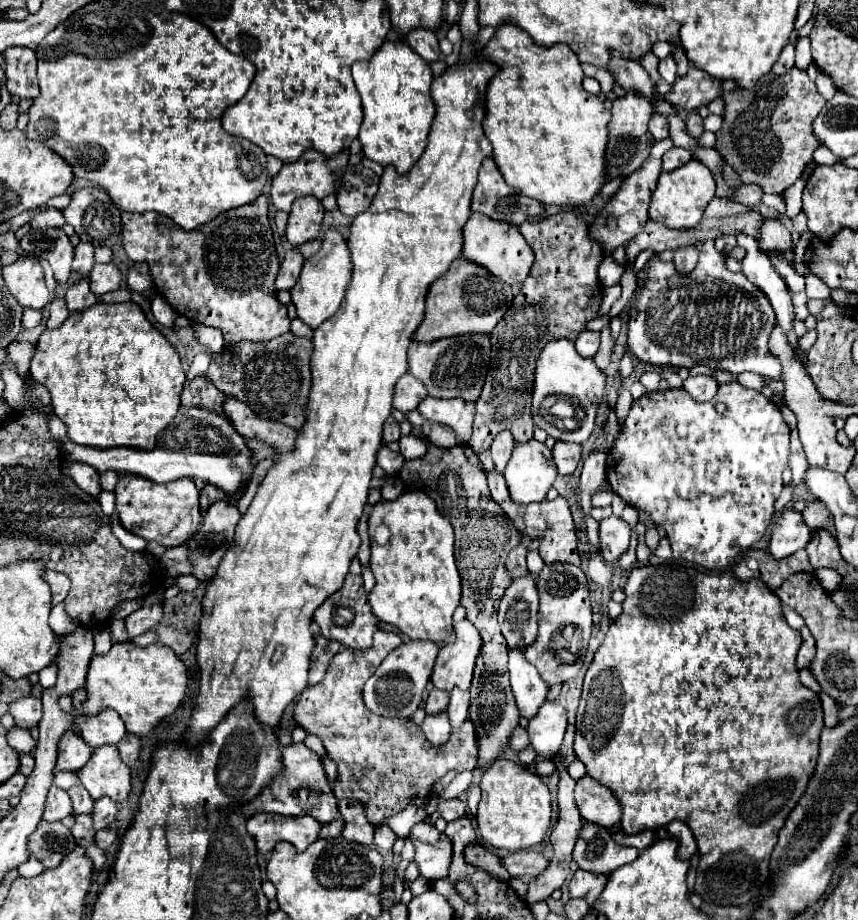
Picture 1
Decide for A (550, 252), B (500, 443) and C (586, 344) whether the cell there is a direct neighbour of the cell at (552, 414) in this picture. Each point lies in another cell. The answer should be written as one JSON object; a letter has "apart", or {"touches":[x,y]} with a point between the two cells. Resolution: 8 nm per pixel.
{"A":{"touches":[534,373]},"B":"apart","C":{"touches":[579,353]}}

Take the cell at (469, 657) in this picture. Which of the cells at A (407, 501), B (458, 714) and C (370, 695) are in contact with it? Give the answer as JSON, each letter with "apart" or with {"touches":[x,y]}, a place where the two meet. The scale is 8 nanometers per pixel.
{"A":{"touches":[453,636]},"B":{"touches":[460,687]},"C":{"touches":[434,662]}}

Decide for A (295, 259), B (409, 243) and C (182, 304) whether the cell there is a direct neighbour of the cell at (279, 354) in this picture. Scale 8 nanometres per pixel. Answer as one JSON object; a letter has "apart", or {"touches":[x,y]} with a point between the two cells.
{"A":"apart","B":{"touches":[310,386]},"C":{"touches":[256,341]}}

